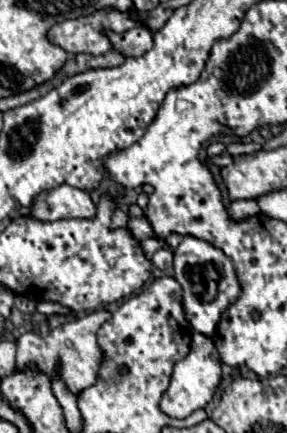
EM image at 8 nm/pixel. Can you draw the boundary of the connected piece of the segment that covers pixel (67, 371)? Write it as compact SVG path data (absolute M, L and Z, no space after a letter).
M96 310L84 316L78 316L76 320L70 320L62 326L56 326L54 330L50 330L50 334L46 338L40 338L34 332L22 334L16 342L18 346L18 354L16 354L16 368L28 368L28 366L36 366L38 370L46 372L46 374L54 374L54 366L60 364L60 378L66 382L66 386L78 394L84 388L92 386L98 378L98 368L102 364L102 350L96 342L96 332L98 328L104 324L104 320L108 320L108 316L112 316L108 310Z

